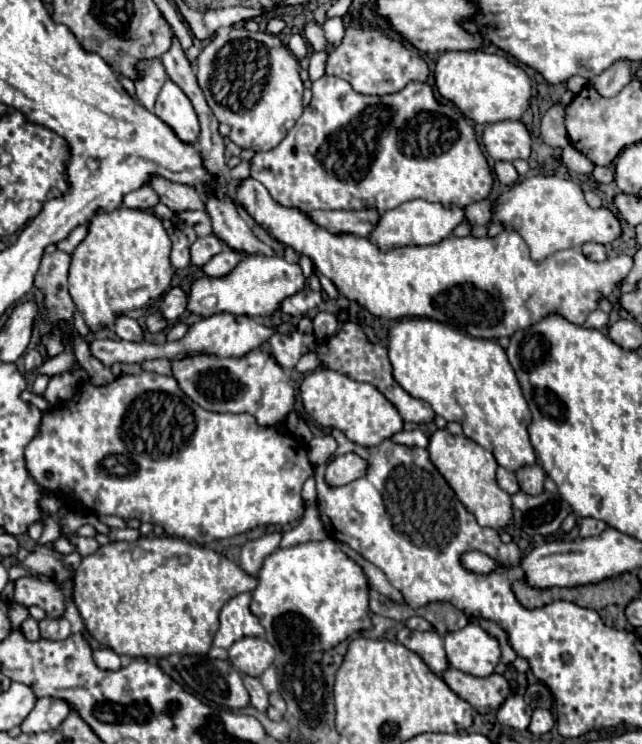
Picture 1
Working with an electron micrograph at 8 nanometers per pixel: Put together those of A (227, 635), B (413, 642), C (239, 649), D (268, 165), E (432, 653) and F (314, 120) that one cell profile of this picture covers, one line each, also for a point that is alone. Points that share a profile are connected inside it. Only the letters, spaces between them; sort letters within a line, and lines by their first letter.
A
B E
C
D F

